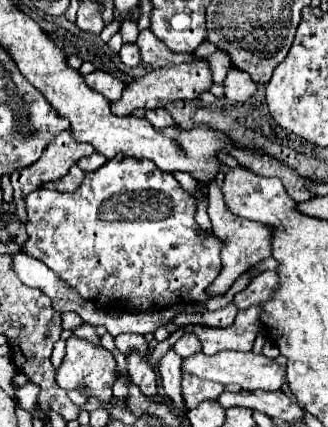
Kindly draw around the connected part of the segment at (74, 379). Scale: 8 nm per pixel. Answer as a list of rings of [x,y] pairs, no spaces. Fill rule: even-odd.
[[[70,337],[66,341],[66,357],[64,357],[62,365],[56,369],[56,383],[64,391],[76,389],[84,397],[88,397],[88,399],[94,397],[102,405],[108,405],[112,399],[114,381],[116,381],[116,361],[110,355],[110,351],[106,351],[104,347],[92,349],[92,345],[88,345],[88,341],[80,341],[78,337]]]

